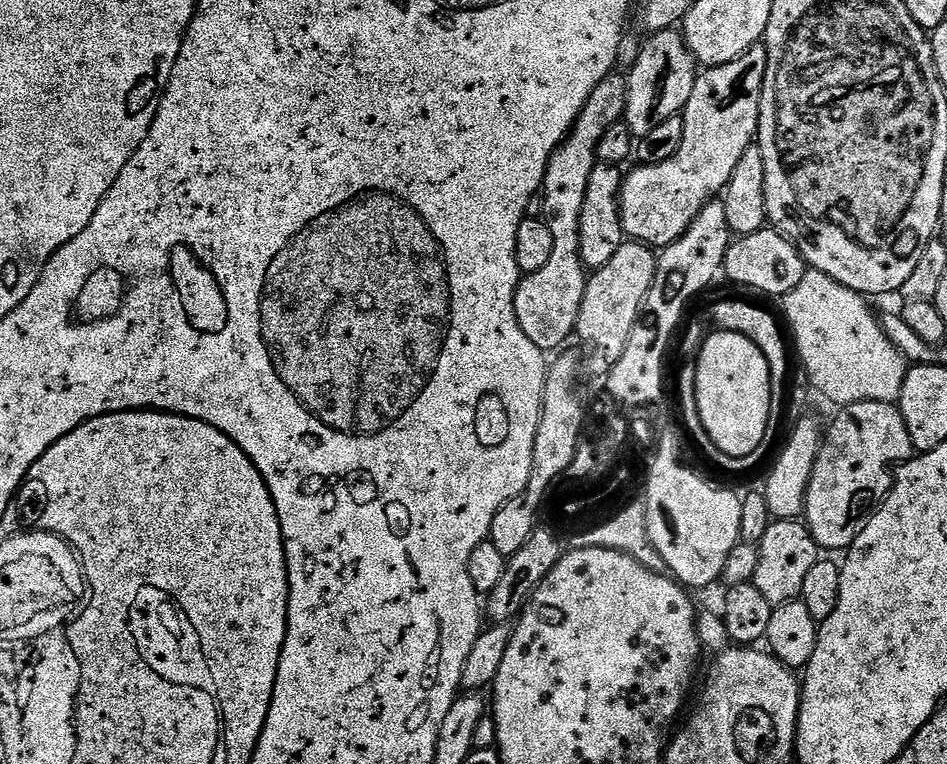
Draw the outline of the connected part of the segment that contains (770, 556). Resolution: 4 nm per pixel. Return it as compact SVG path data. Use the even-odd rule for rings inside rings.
M803 519L773 520L770 530L762 534L759 542L758 570L754 570L752 585L760 591L773 608L799 600L802 585L810 575L810 570L821 559L822 549L813 538L811 530Z

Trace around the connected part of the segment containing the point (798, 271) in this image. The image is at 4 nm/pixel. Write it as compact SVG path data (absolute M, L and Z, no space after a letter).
M768 226L760 232L733 239L722 269L725 277L728 275L734 283L741 284L744 288L753 288L756 291L753 293L764 298L787 296L794 290L794 286L798 286L798 282L802 282L805 271L804 259L795 244Z

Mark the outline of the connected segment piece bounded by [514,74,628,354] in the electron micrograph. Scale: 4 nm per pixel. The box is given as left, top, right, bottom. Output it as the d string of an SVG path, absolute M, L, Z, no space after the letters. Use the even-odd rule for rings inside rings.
M623 75L607 76L590 94L582 114L574 122L571 132L556 147L550 158L542 185L542 200L548 207L546 219L550 234L554 234L554 251L550 262L542 270L529 272L516 288L514 310L518 314L516 325L522 326L526 338L534 342L546 354L552 354L569 339L573 339L578 322L578 310L582 310L582 294L588 285L588 276L580 253L580 219L582 202L586 202L586 182L598 163L597 148L603 135L615 124L621 123L626 106L628 82Z

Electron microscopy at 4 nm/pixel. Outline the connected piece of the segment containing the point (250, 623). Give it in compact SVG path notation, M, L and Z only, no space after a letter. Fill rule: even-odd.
M137 410L135 412L111 412L105 416L94 416L85 424L77 424L74 430L70 430L64 436L52 441L50 450L46 450L37 457L28 469L28 478L23 481L22 487L16 493L14 500L22 500L26 494L30 494L30 500L56 500L66 496L62 500L60 510L66 510L64 504L68 504L70 512L58 514L58 530L62 532L82 532L82 548L86 548L88 558L102 558L102 582L94 582L99 602L96 612L112 616L116 608L124 608L124 588L132 588L136 584L136 572L142 572L142 584L160 585L175 593L179 597L184 608L191 613L195 620L196 628L199 628L202 642L210 642L210 648L216 648L216 658L224 658L224 646L226 646L226 658L228 664L236 666L240 664L242 680L246 680L246 694L248 694L248 706L256 706L256 712L252 708L252 728L254 728L254 716L262 716L260 704L266 704L266 710L270 707L270 694L275 689L276 679L279 674L280 655L287 642L288 630L288 559L284 553L284 539L282 538L282 526L278 522L278 510L274 506L274 498L262 478L262 474L250 462L250 458L241 450L234 441L222 434L214 426L210 426L201 420L191 420L185 416L176 416L173 412L158 412L155 410ZM88 548L100 548L100 552L88 552Z

